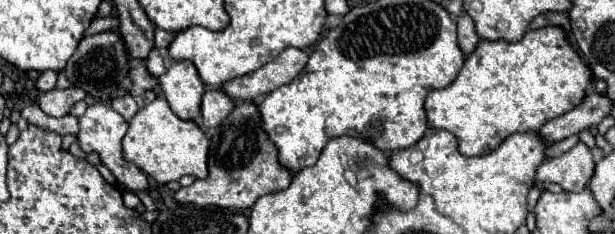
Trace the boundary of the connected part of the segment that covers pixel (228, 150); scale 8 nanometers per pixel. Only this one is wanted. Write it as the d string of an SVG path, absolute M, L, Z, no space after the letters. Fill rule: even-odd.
M237 103L229 117L219 125L217 133L211 137L207 165L209 177L195 179L193 185L181 187L175 193L177 203L245 211L253 207L259 197L287 189L293 177L283 165L279 165L277 147L261 129L261 115L255 103Z

